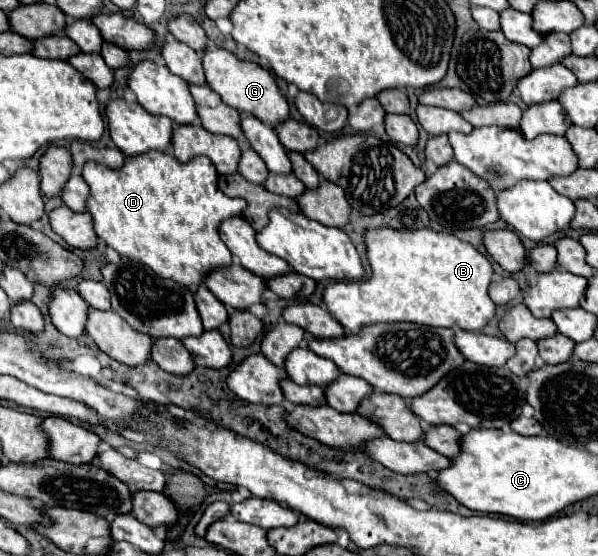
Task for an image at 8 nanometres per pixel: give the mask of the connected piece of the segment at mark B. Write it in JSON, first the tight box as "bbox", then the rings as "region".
{"bbox":[323,227,495,333],"region":[[[377,227],[367,229],[365,235],[367,259],[371,275],[361,281],[337,281],[323,289],[323,303],[329,313],[343,325],[347,333],[357,333],[367,323],[421,323],[431,327],[449,327],[479,331],[495,315],[495,303],[487,295],[487,287],[493,279],[493,269],[485,255],[473,245],[457,239],[451,233],[437,233],[433,229],[391,229]]]}

